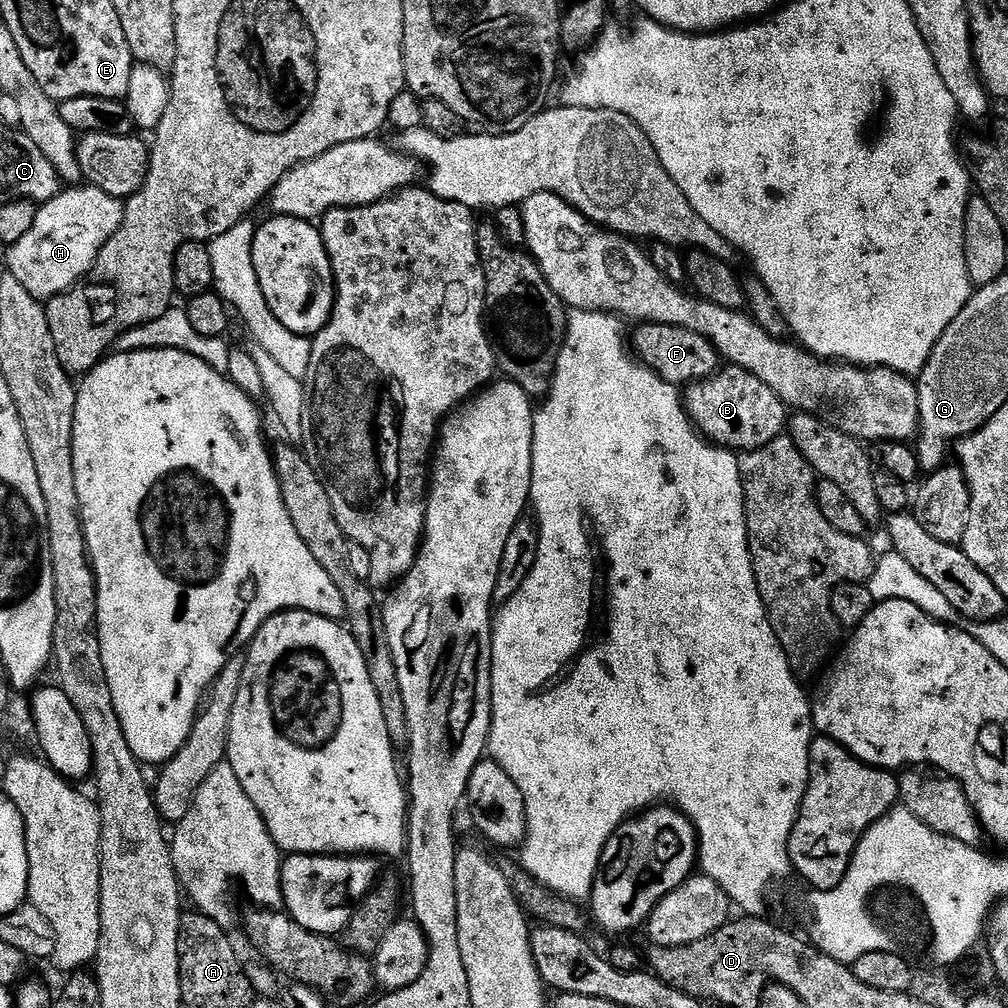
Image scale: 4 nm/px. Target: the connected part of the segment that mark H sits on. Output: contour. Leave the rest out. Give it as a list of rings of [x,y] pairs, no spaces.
[[[68,186],[52,200],[39,205],[30,231],[8,249],[7,271],[34,298],[47,302],[81,283],[96,264],[100,251],[119,232],[124,221],[123,199],[91,186]]]

